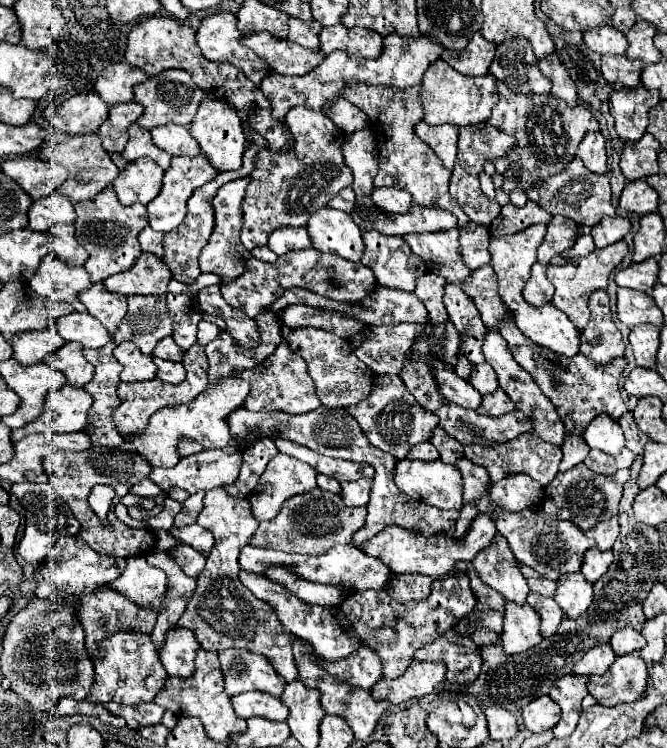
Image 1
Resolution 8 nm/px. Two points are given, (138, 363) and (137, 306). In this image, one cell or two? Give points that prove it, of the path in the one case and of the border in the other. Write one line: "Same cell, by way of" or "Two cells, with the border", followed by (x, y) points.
Two cells, with the border (117, 345), (121, 344), (122, 342), (130, 341), (133, 342), (144, 354), (151, 355)

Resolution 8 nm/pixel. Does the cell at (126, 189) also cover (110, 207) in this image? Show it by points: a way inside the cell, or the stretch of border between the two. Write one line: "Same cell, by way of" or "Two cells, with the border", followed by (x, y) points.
Two cells, with the border (112, 185), (114, 192), (116, 192), (117, 194), (118, 200), (124, 206), (131, 206), (132, 204), (137, 203), (147, 206)

